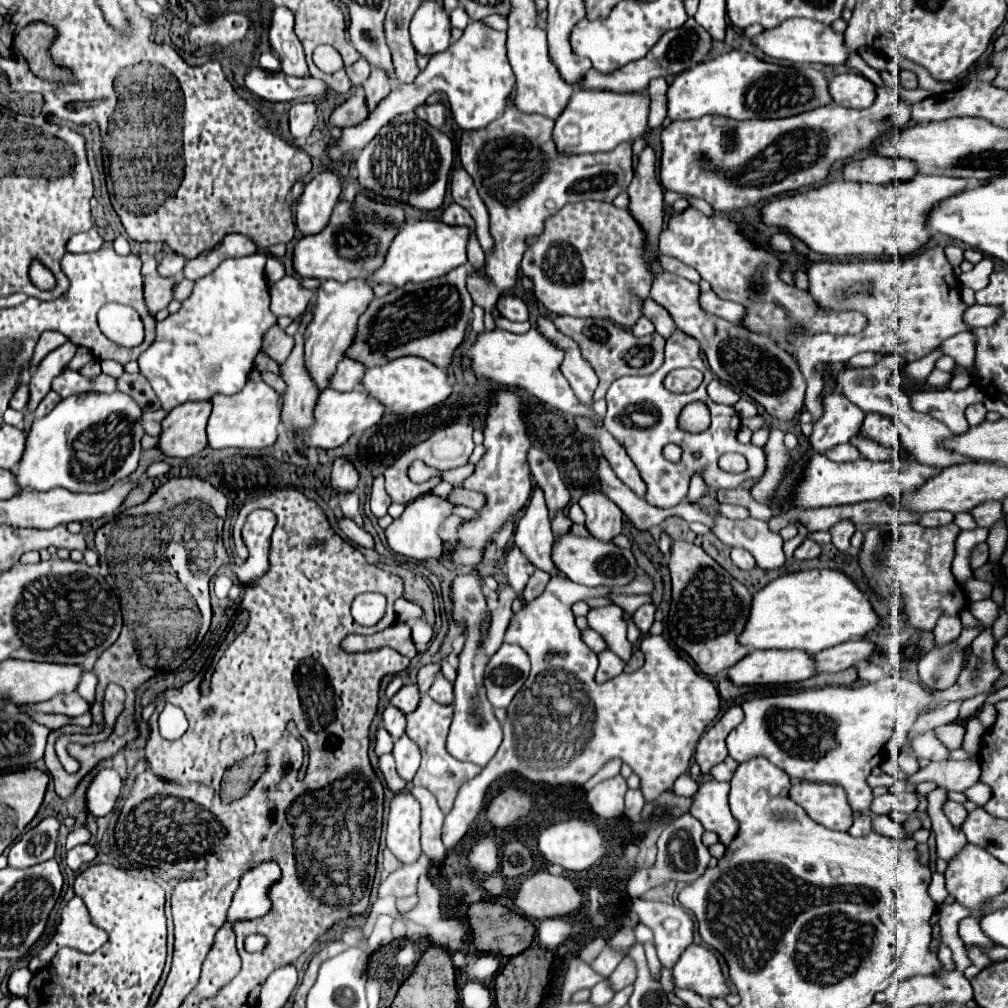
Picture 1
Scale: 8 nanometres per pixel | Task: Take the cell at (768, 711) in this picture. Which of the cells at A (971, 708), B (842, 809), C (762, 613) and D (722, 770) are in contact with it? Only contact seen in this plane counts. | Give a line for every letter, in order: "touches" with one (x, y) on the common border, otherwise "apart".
A: touches (974, 696)
B: touches (834, 784)
C: apart
D: touches (734, 758)

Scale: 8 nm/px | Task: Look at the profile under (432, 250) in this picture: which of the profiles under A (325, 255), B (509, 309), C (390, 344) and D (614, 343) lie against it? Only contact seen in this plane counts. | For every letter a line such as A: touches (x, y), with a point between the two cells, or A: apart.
A: touches (384, 259)
B: apart
C: touches (430, 279)
D: apart

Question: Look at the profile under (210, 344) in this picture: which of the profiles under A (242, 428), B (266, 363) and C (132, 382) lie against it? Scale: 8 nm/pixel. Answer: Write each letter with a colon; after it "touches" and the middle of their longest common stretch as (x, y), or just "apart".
A: touches (230, 394)
B: touches (255, 358)
C: touches (151, 387)

